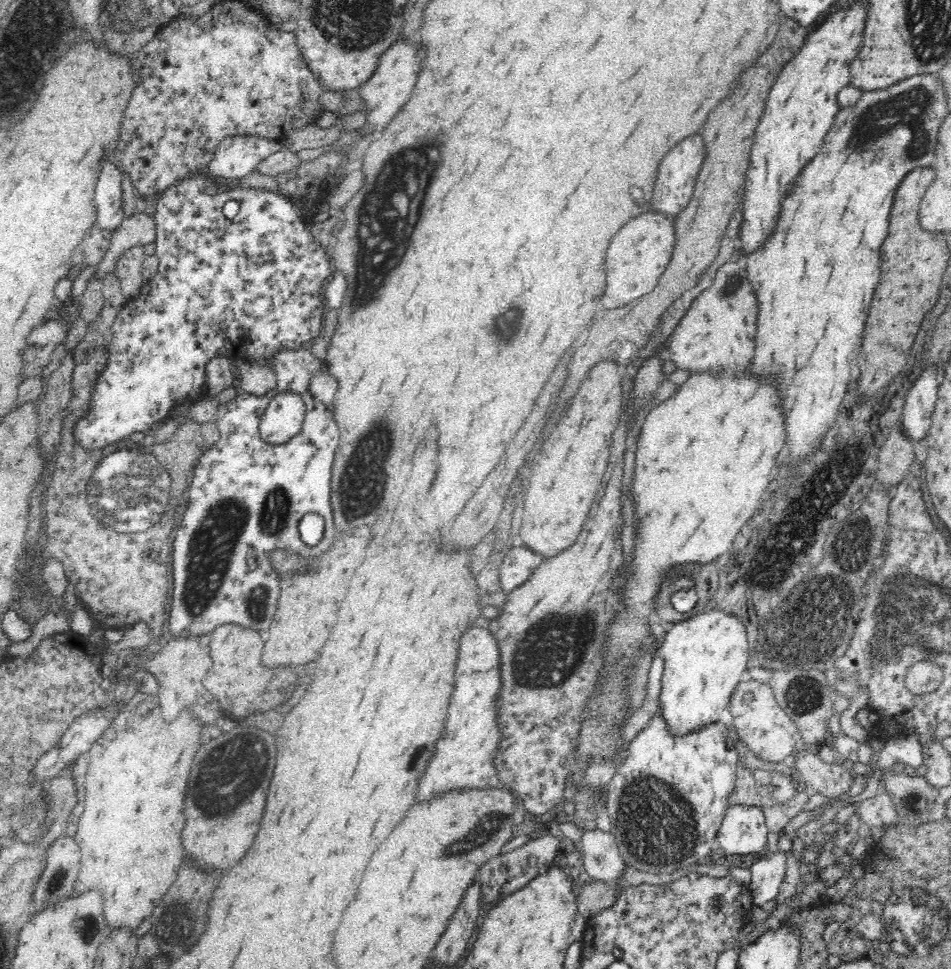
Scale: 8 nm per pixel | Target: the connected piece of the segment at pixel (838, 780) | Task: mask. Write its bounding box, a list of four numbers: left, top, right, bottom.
[796,751,852,798]

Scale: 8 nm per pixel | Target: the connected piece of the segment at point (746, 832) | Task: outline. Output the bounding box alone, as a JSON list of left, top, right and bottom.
[717,804,768,855]

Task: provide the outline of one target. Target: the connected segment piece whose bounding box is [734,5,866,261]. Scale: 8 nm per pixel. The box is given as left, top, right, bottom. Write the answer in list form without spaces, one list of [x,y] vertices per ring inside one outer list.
[[[860,5],[840,9],[830,15],[818,30],[808,36],[809,39],[797,55],[785,64],[786,68],[781,70],[777,82],[769,92],[769,100],[766,103],[762,120],[758,123],[754,144],[749,152],[743,189],[743,216],[735,245],[735,260],[748,259],[750,255],[768,246],[780,224],[785,200],[792,195],[794,187],[797,187],[798,181],[802,178],[801,174],[821,150],[826,135],[836,124],[838,111],[842,108],[838,95],[846,85],[851,84],[849,66],[858,54],[859,45],[862,44],[864,18],[866,18],[866,9]]]

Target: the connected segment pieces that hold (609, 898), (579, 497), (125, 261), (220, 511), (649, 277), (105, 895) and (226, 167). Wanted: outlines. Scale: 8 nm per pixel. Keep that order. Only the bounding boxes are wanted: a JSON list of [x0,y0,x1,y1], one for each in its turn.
[[576,882,622,920],[519,362,622,559],[112,246,146,298],[165,345,339,638],[602,212,674,308],[72,691,200,938],[203,136,282,180]]

